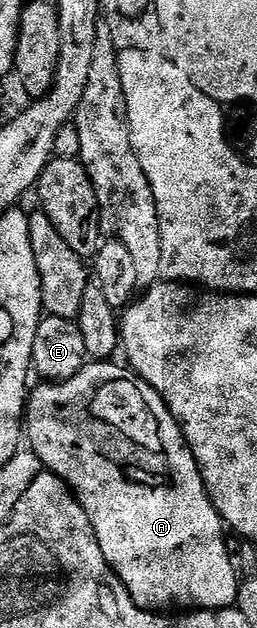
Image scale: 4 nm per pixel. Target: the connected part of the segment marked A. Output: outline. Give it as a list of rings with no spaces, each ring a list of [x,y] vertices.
[[[93,361],[85,365],[72,379],[55,384],[40,384],[36,391],[31,391],[27,399],[26,407],[26,442],[30,450],[36,454],[43,469],[49,474],[55,474],[69,490],[76,496],[76,501],[86,512],[86,516],[92,525],[92,534],[96,538],[98,548],[102,556],[108,561],[108,567],[113,575],[126,588],[126,592],[134,600],[134,604],[140,610],[153,612],[191,612],[194,610],[227,610],[236,605],[236,591],[238,589],[238,577],[232,571],[232,558],[228,555],[228,546],[224,543],[226,526],[214,504],[208,499],[208,493],[204,490],[204,482],[200,479],[200,469],[196,467],[196,458],[189,450],[184,434],[180,431],[175,418],[167,408],[152,410],[148,403],[149,395],[131,377],[123,378],[120,370],[114,364],[115,361]]]

